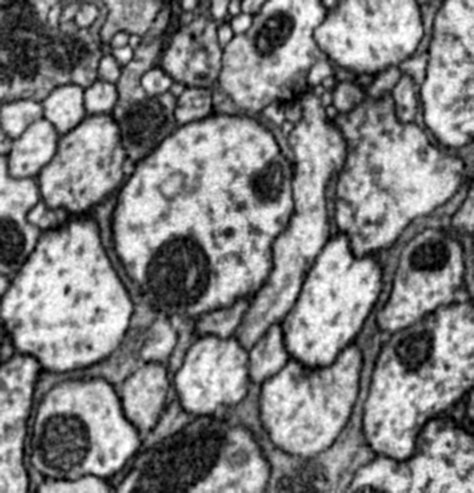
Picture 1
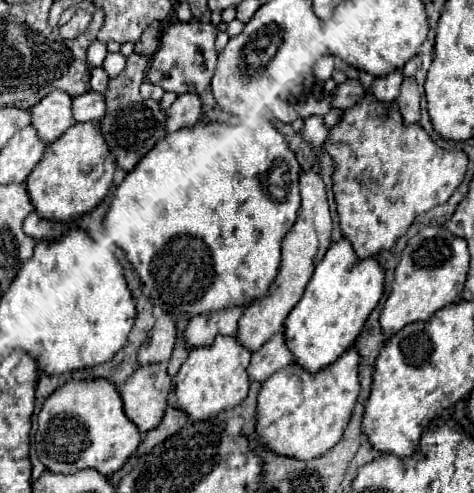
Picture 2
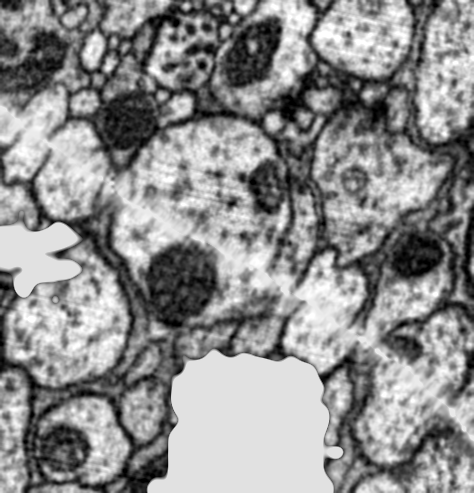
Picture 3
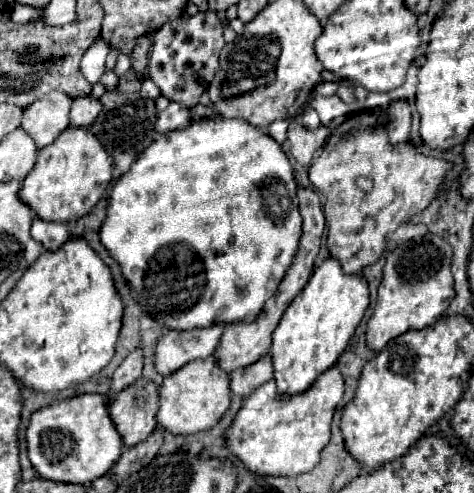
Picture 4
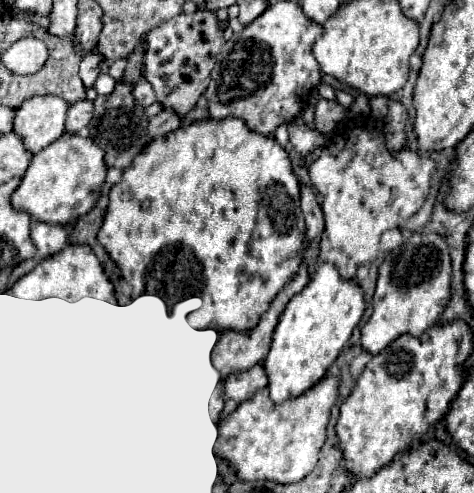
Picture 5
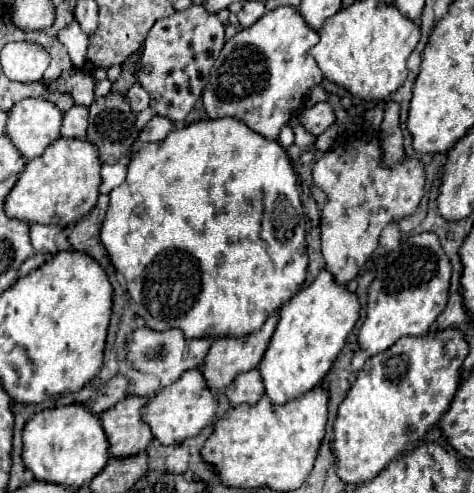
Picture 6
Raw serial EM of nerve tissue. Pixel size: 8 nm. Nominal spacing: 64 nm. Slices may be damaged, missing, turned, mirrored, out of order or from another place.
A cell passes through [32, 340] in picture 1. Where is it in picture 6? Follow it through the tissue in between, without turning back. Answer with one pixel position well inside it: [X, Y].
[46, 337]

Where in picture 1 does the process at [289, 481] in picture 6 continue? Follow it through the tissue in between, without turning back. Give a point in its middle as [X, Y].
[304, 408]

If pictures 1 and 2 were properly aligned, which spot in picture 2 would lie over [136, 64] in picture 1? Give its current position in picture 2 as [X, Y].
[130, 69]

